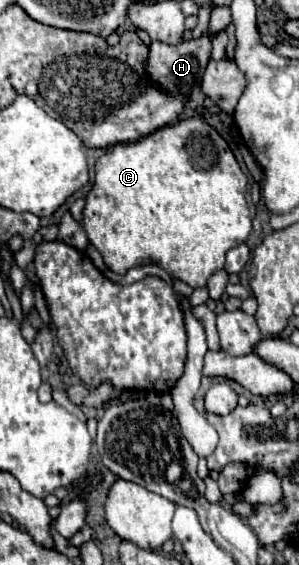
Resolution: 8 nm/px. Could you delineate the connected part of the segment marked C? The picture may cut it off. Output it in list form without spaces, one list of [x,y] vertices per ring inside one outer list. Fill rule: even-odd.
[[[196,116],[154,130],[136,142],[116,144],[102,154],[96,160],[96,182],[86,196],[82,226],[112,272],[126,274],[134,266],[158,264],[174,278],[198,288],[206,286],[206,280],[224,266],[226,252],[246,242],[252,230],[246,186],[248,178],[228,142],[216,128]]]

